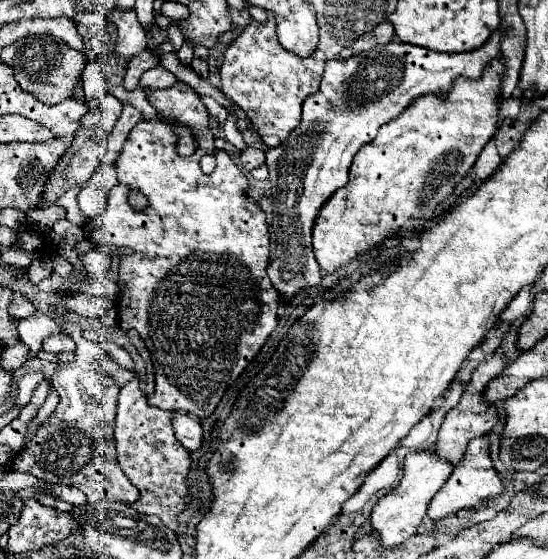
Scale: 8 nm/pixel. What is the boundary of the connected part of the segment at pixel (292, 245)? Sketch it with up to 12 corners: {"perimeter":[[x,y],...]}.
{"perimeter":[[400,40],[328,60],[300,128],[266,152],[290,304],[320,286],[312,228],[356,152],[416,98],[501,57]]}

